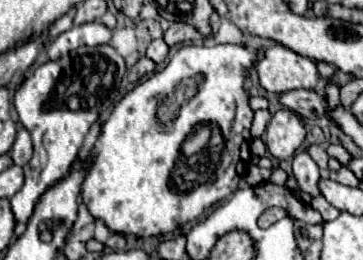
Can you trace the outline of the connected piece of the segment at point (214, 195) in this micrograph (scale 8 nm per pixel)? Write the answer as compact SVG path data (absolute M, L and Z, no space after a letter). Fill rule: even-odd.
M238 44L182 46L182 48L172 56L172 60L168 62L168 66L166 66L162 72L156 72L152 78L148 78L146 82L138 84L130 94L126 94L126 96L114 106L110 118L102 124L102 132L100 132L100 136L98 136L98 140L96 140L96 144L94 144L94 148L92 148L92 152L90 152L90 166L88 166L86 178L84 178L84 182L82 182L82 202L86 204L88 212L90 212L96 220L102 220L102 222L106 224L106 228L112 230L112 232L118 232L118 234L134 234L134 236L138 236L138 238L152 238L152 236L164 236L164 234L176 232L180 226L184 226L184 224L188 224L188 222L194 222L200 214L204 214L204 210L208 210L210 206L214 206L218 200L224 200L226 196L230 196L230 194L238 188L238 184L245 175L251 161L250 147L253 140L250 140L250 124L252 124L252 110L250 110L249 97L246 96L246 91L243 86L246 80L244 70L248 70L257 60L257 52L250 52L250 50L246 50L244 46L238 46ZM162 102L170 104L170 106L174 108L174 112L164 112L164 110L160 110L160 104L162 104ZM206 116L210 116L210 120L214 120L214 122L218 124L218 126L214 126L214 132L212 132L212 138L210 138L208 146L206 146L200 154L196 154L196 156L190 160L192 166L188 166L186 170L176 170L176 168L174 168L174 166L176 166L174 162L176 162L176 158L178 158L178 154L180 154L180 146L182 146L186 134L192 134L192 132L194 132L194 126L196 126L198 122L206 122L206 120L204 120Z

